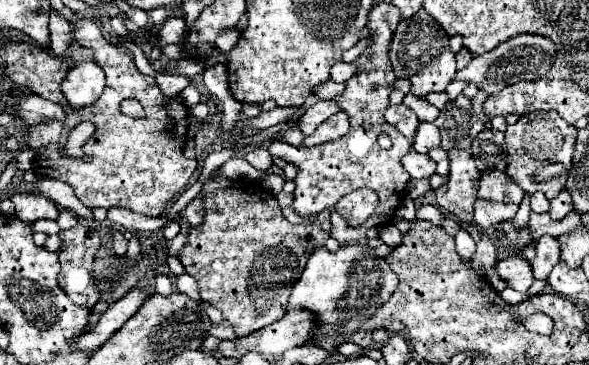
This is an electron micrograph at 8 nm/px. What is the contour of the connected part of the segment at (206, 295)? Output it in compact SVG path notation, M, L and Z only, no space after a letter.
M219 168L213 170L199 192L205 204L203 222L189 228L187 242L177 256L185 272L197 280L201 300L221 310L239 338L257 332L285 316L291 288L301 278L307 258L315 248L325 246L325 240L329 238L329 210L319 212L313 222L291 224L283 218L277 198L269 190L257 186L261 184L249 180L229 180Z

